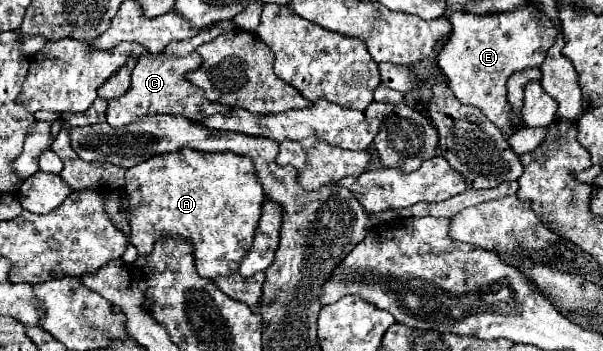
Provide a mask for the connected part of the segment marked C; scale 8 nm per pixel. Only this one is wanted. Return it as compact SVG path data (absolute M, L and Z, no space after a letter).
M192 52L184 58L140 58L134 72L132 72L132 84L130 84L130 90L118 98L118 100L112 100L108 104L108 110L106 110L106 122L112 126L112 128L124 128L128 126L130 122L136 122L140 118L146 118L146 116L160 116L160 114L170 114L170 116L184 116L188 120L200 120L204 116L208 116L214 113L228 114L228 106L223 106L210 102L204 96L204 92L194 86L192 82L188 82L186 74L188 72L194 72L198 70L198 66L202 66L202 58L198 52Z

